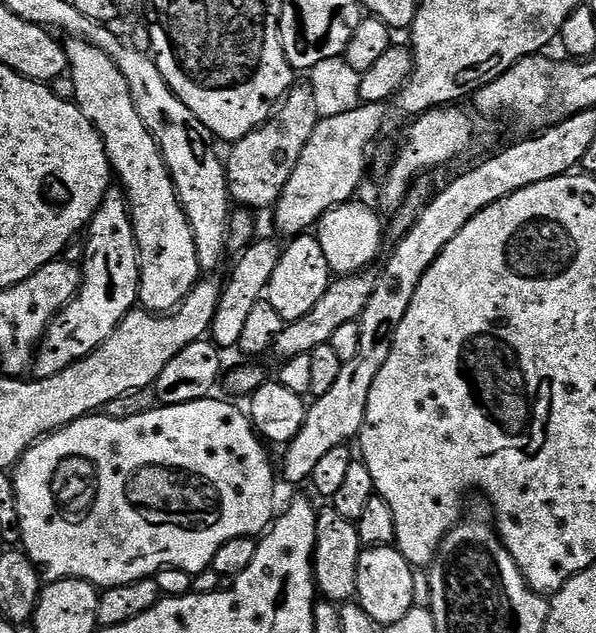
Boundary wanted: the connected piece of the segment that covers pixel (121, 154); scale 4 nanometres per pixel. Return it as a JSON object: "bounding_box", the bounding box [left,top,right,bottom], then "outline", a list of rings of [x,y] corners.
{"bounding_box":[64,37,200,316],"outline":[[[67,37],[64,45],[68,79],[74,85],[73,101],[98,130],[113,173],[117,181],[118,178],[122,181],[121,189],[130,203],[130,219],[134,221],[140,267],[138,302],[141,309],[165,316],[177,310],[200,281],[196,240],[192,236],[188,216],[184,216],[184,208],[156,140],[146,131],[140,112],[136,112],[124,72],[120,72],[104,51],[88,44],[83,38]]]}

